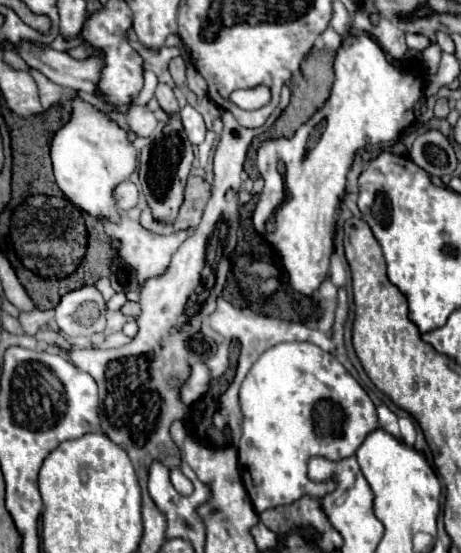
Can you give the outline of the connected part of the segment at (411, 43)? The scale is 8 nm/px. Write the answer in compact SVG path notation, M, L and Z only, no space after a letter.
M406 33L406 45L410 49L422 52L430 45L430 41L426 41L426 37L422 37L420 33Z

